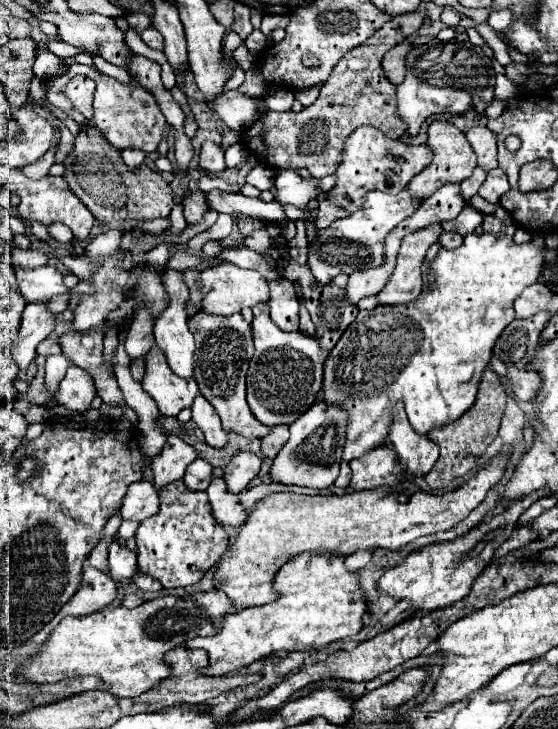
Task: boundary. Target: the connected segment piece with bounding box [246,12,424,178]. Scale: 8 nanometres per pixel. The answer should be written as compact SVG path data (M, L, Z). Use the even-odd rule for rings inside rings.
M410 12L386 22L368 42L350 50L336 68L332 70L328 82L322 86L320 96L312 106L302 112L266 112L260 116L252 128L246 130L248 148L262 158L264 164L278 170L306 168L314 178L324 178L334 174L342 162L342 152L346 138L358 126L378 126L390 138L402 138L406 134L406 124L398 116L396 86L384 76L382 58L384 54L400 44L402 40L414 36L422 26L424 16L420 12Z

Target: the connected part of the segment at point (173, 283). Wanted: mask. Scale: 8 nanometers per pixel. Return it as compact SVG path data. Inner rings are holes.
M166 268L164 270L164 290L166 294L170 296L170 303L168 310L160 312L160 316L156 318L154 322L154 336L156 336L156 344L158 348L166 354L166 360L168 360L168 366L174 374L182 376L182 378L192 378L192 368L194 368L194 362L192 362L192 354L194 354L194 336L188 328L188 318L185 310L185 303L188 300L188 286L184 284L180 270L172 270L172 268Z

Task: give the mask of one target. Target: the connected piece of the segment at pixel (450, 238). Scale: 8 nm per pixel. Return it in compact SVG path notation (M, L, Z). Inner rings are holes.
M444 232L444 234L440 236L438 244L440 244L442 248L450 250L450 248L456 248L458 244L462 244L462 236L460 236L460 234L450 234L450 232Z

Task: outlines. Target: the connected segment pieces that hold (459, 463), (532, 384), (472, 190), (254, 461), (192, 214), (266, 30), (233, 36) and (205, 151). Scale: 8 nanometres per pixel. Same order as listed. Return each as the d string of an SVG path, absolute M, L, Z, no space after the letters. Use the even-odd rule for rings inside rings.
M486 370L484 378L482 378L482 390L478 394L476 404L464 416L460 416L456 422L452 422L452 426L438 426L438 428L428 432L428 438L440 446L438 462L424 476L426 484L432 490L446 486L454 478L466 476L468 472L472 472L478 466L480 456L486 452L486 448L490 446L490 442L498 434L504 408L506 408L506 388L504 388L504 384L500 382L500 378L494 370Z
M510 366L508 372L510 372L510 378L508 378L510 392L522 402L532 402L536 398L538 390L542 388L540 374L534 374L530 370L520 370L514 366Z
M476 168L474 170L474 174L468 178L468 180L464 180L462 184L460 184L460 188L462 188L462 194L464 194L464 198L472 198L476 192L478 192L478 188L482 186L482 182L486 180L486 172L482 170L482 168Z
M242 452L242 454L236 454L230 464L226 466L226 484L228 484L228 490L238 494L242 490L248 488L248 484L258 476L260 472L260 466L262 466L262 458L252 454L252 452Z
M188 190L182 198L182 210L184 210L184 218L188 224L196 224L204 218L204 214L208 212L208 206L204 202L204 194L198 190Z
M274 14L274 16L264 16L260 30L262 30L264 36L270 36L270 32L272 32L274 28L278 28L278 26L286 28L288 22L290 22L290 16L278 16L278 14Z
M228 32L224 38L224 54L226 58L232 58L232 52L242 44L242 38L236 32Z
M206 140L202 144L202 150L200 150L200 168L206 174L220 176L226 170L226 164L224 164L224 148L220 144L214 144L214 142Z

